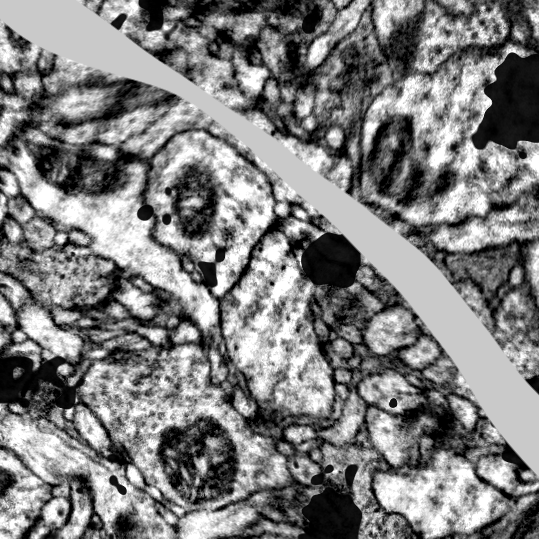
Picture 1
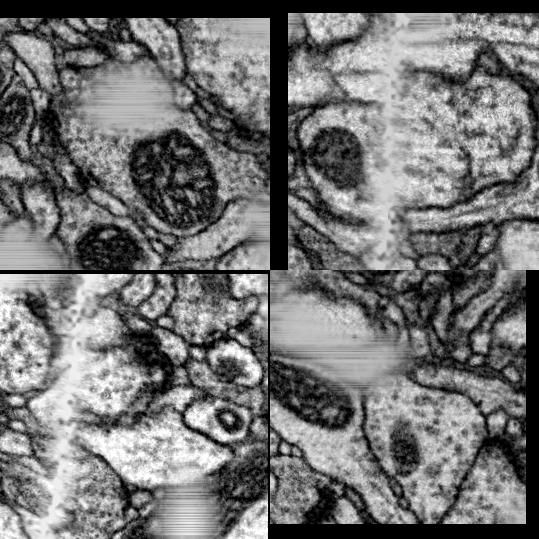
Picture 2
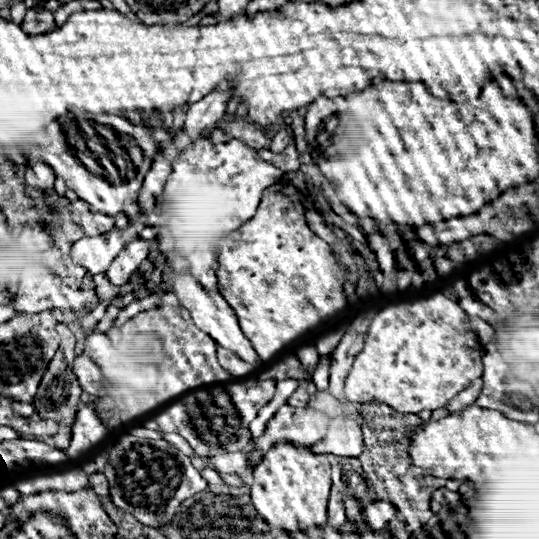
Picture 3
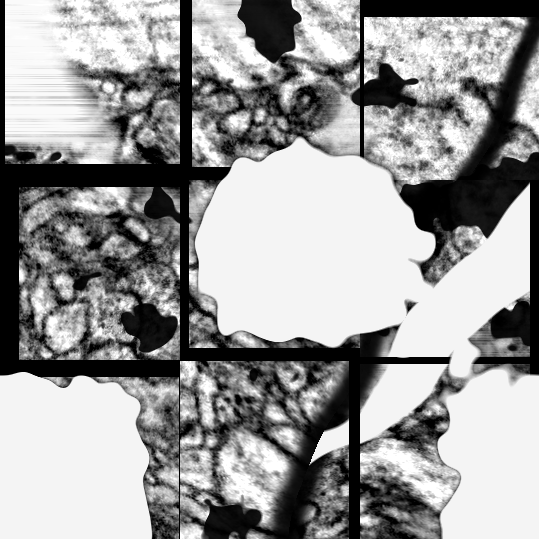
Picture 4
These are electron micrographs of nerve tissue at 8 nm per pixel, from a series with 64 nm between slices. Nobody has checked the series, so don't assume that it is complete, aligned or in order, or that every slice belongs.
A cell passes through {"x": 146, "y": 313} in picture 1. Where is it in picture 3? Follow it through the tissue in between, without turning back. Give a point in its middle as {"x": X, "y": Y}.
{"x": 124, "y": 271}

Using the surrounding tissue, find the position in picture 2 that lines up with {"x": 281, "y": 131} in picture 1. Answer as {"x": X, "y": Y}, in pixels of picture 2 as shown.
{"x": 461, "y": 371}

